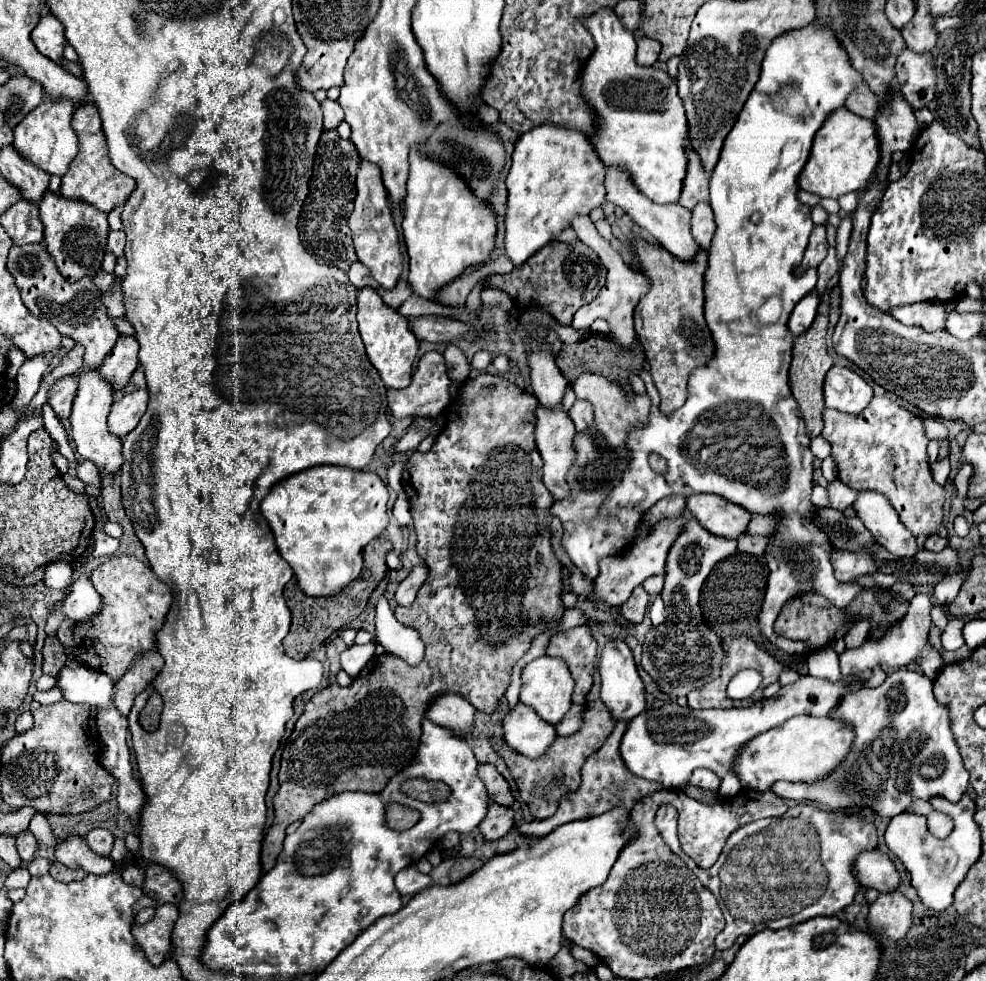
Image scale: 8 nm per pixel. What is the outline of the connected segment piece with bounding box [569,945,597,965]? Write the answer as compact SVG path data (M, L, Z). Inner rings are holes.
M571 945L569 951L571 951L571 955L573 955L575 959L579 959L579 961L583 961L583 963L587 963L587 965L597 965L597 957L595 957L591 951L587 951L587 949L583 949L583 947L577 947L577 945Z

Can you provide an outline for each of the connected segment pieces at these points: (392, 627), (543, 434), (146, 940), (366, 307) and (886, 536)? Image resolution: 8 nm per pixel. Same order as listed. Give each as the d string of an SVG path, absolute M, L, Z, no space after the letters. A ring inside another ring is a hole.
M385 597L379 599L375 609L377 609L377 613L375 613L375 633L377 633L375 641L387 653L401 657L409 665L419 665L425 655L425 645L423 645L419 633L411 627L405 627L403 623L399 623L395 619Z
M561 403L555 405L555 407L537 405L537 409L535 409L535 443L537 443L537 449L543 457L543 461L545 461L545 465L543 465L543 483L555 499L561 499L561 497L569 495L569 485L565 485L565 473L569 471L569 465L573 465L573 457L575 457L575 453L573 453L573 435L575 435L575 425L567 417Z
M159 905L153 921L135 923L133 937L153 965L161 965L171 951L171 931L179 917L175 905Z
M365 287L357 295L359 311L357 311L357 323L359 323L359 333L367 349L367 357L373 363L373 367L379 371L383 383L391 389L405 389L411 383L411 367L417 357L419 349L419 339L411 331L409 321L391 309L389 305L383 303L383 299L371 289Z
M859 491L857 501L853 503L861 521L873 535L873 539L885 547L895 557L915 557L919 553L917 539L913 533L899 521L895 509L879 493Z

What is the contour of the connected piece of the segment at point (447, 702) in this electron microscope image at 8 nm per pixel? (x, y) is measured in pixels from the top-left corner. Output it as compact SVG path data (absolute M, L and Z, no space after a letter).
M443 693L441 697L433 699L429 709L425 711L425 717L429 721L453 729L461 737L469 731L469 727L473 727L473 715L475 707L457 693Z

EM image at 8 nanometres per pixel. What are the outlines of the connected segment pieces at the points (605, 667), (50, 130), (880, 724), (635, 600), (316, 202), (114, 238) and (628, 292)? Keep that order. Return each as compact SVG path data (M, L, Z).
M609 641L599 657L599 675L601 675L601 699L613 713L617 721L631 721L635 715L645 711L645 687L637 673L633 653L625 641Z
M43 99L41 105L37 105L13 131L15 131L15 141L13 147L15 151L33 163L35 167L43 169L49 175L63 175L69 169L69 163L77 155L77 135L71 129L71 117L73 117L73 103L71 101L51 101Z
M895 669L887 675L885 683L875 689L857 689L845 693L837 709L831 713L833 719L845 721L855 731L855 741L847 757L821 781L777 781L773 785L773 793L787 801L817 801L831 811L839 809L873 809L879 817L895 817L903 813L915 799L931 799L945 797L951 803L961 801L967 789L967 771L963 771L963 759L959 755L957 743L949 729L949 711L937 703L933 697L933 681L923 673L911 669Z
M637 587L633 591L631 599L621 607L621 613L625 615L627 621L641 623L643 621L643 615L645 615L645 609L647 609L647 603L649 603L649 595L645 593L643 587Z
M335 129L323 131L319 145L317 145L317 153L315 153L313 175L309 181L309 195L299 213L301 241L307 247L311 247L319 263L337 267L341 271L349 271L349 267L357 261L347 219L353 211L355 173L359 169L359 163L361 163L359 151L349 139L341 139Z
M111 231L109 241L107 241L107 251L121 257L125 249L125 233L123 231Z
M587 215L573 217L573 219L571 219L571 227L573 227L573 231L575 231L575 235L577 235L579 241L583 241L583 243L589 245L595 253L599 253L601 261L605 263L605 267L607 267L607 271L609 271L609 273L607 273L607 283L605 283L605 287L601 289L601 293L599 293L591 303L587 303L587 305L583 305L583 307L579 309L579 313L575 315L575 319L573 319L571 325L573 325L575 329L588 329L595 320L605 319L605 321L609 323L609 339L611 339L613 343L617 343L621 349L633 347L637 339L635 339L635 329L629 329L629 319L633 317L633 309L635 309L637 301L649 291L649 279L647 279L643 273L633 271L627 263L623 263L623 259L619 257L619 253L613 251L611 245L597 233L595 225L591 223L591 219L589 219Z

